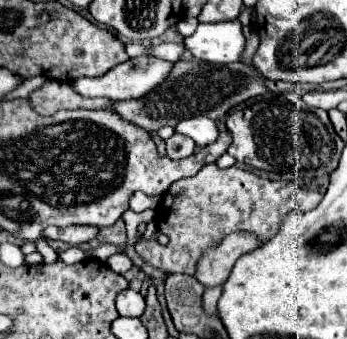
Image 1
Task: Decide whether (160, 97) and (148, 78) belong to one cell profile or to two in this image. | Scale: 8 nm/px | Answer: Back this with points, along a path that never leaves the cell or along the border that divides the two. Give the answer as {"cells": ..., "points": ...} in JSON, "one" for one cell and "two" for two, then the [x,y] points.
{"cells":"two","points":[[112,102],[140,99],[147,95],[147,93],[152,92],[163,81],[166,81],[173,68],[173,63]]}

